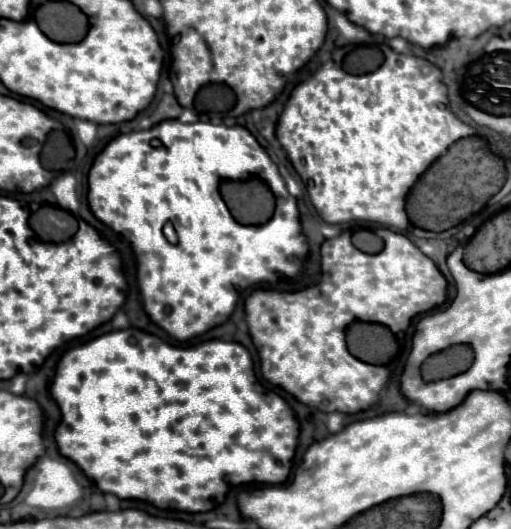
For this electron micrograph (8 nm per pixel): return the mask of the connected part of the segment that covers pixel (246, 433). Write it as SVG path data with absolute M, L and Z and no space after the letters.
M127 328L127 330L115 330L109 334L103 334L101 338L95 338L87 344L75 346L67 350L67 354L57 364L57 374L51 388L53 398L57 400L63 420L57 426L55 440L59 446L59 452L73 460L87 478L95 482L95 486L101 492L111 492L119 496L121 500L145 500L155 504L157 508L165 510L183 510L183 512L209 512L215 506L219 506L225 500L225 494L231 486L249 484L249 482L263 482L263 484L283 484L293 466L293 456L297 450L299 440L299 422L295 418L295 412L289 408L289 404L275 392L263 392L263 388L257 384L253 362L245 346L239 342L223 342L223 340L207 340L197 346L173 346L163 342L161 338L147 334L139 328Z

